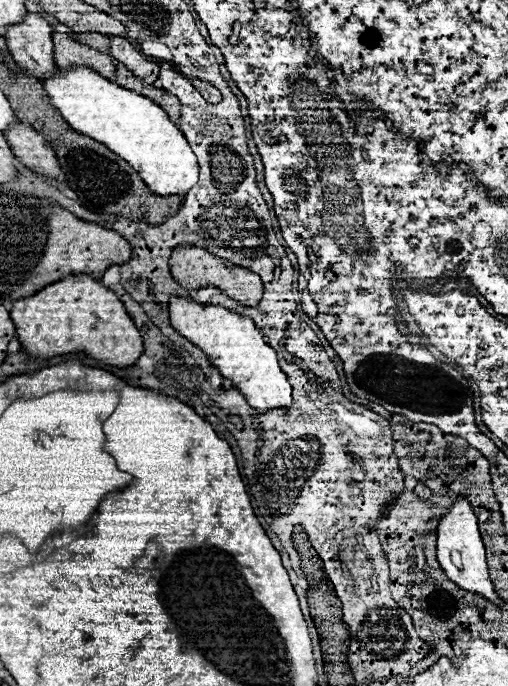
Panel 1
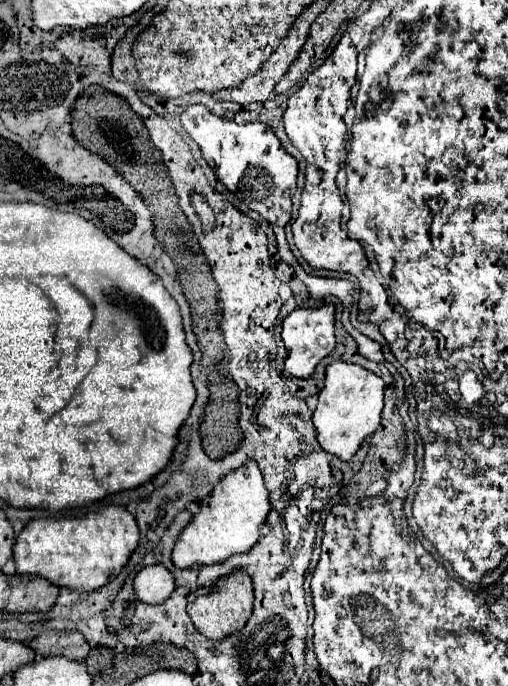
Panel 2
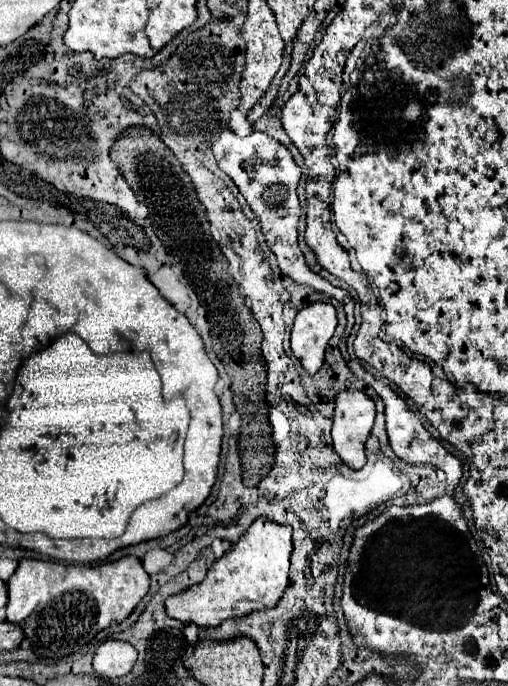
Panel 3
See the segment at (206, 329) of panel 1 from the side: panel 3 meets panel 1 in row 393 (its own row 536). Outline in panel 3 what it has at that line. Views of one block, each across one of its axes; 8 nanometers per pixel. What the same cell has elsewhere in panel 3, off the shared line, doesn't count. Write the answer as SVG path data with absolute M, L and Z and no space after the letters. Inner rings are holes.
M258 516L236 544L212 562L204 582L178 592L166 600L168 616L186 624L218 626L226 618L250 614L252 610L272 608L288 586L288 558L292 552L292 528Z

